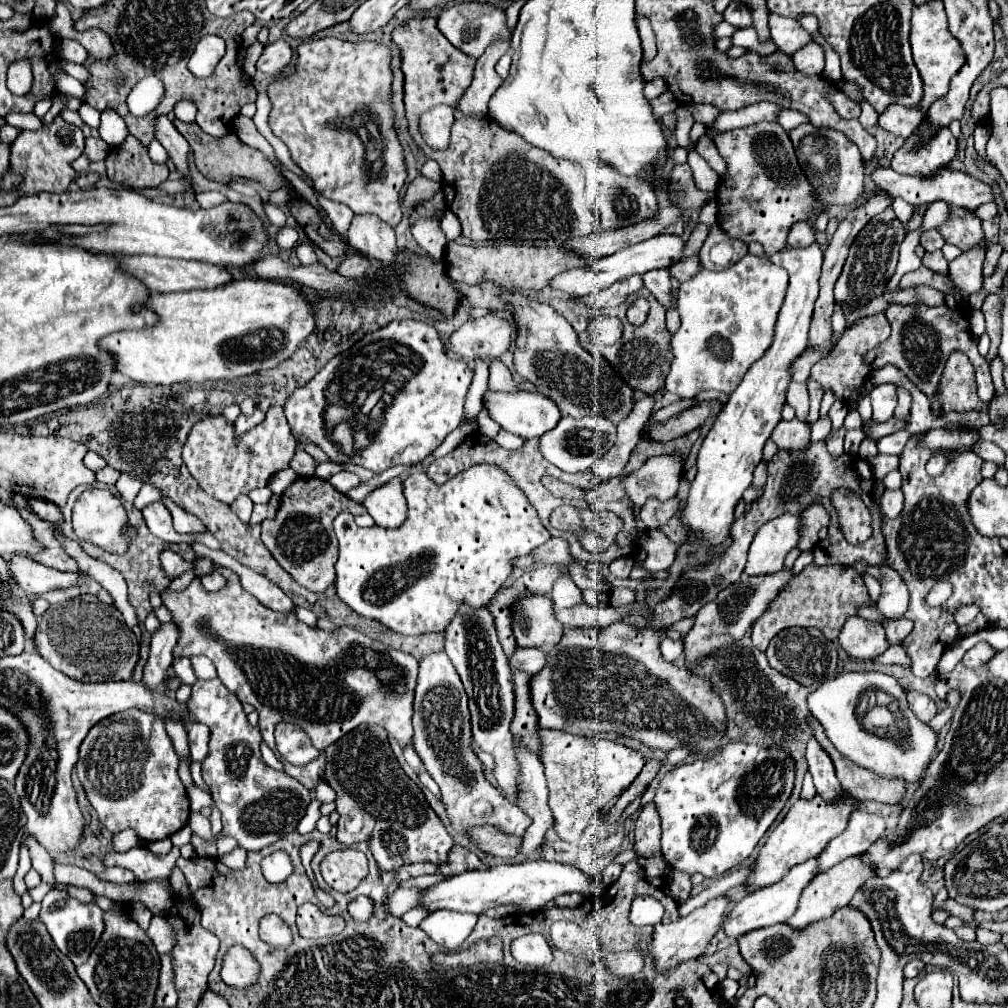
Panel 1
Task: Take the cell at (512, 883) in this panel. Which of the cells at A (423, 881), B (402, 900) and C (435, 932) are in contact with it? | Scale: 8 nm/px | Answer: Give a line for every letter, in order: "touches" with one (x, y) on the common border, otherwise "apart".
A: touches (435, 883)
B: touches (419, 897)
C: touches (455, 910)

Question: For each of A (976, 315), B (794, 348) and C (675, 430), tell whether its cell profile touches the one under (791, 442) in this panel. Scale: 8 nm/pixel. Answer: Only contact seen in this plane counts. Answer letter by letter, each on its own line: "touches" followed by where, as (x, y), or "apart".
A: apart
B: touches (775, 427)
C: apart

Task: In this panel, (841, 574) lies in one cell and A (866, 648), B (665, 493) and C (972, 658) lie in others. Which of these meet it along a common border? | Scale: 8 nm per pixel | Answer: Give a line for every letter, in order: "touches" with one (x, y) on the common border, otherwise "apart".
A: touches (842, 624)
B: apart
C: apart

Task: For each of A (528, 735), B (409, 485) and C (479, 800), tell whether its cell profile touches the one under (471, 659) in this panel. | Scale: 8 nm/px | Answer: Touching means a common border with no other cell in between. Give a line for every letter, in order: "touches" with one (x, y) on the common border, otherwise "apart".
A: touches (514, 703)
B: touches (459, 607)
C: touches (464, 691)

